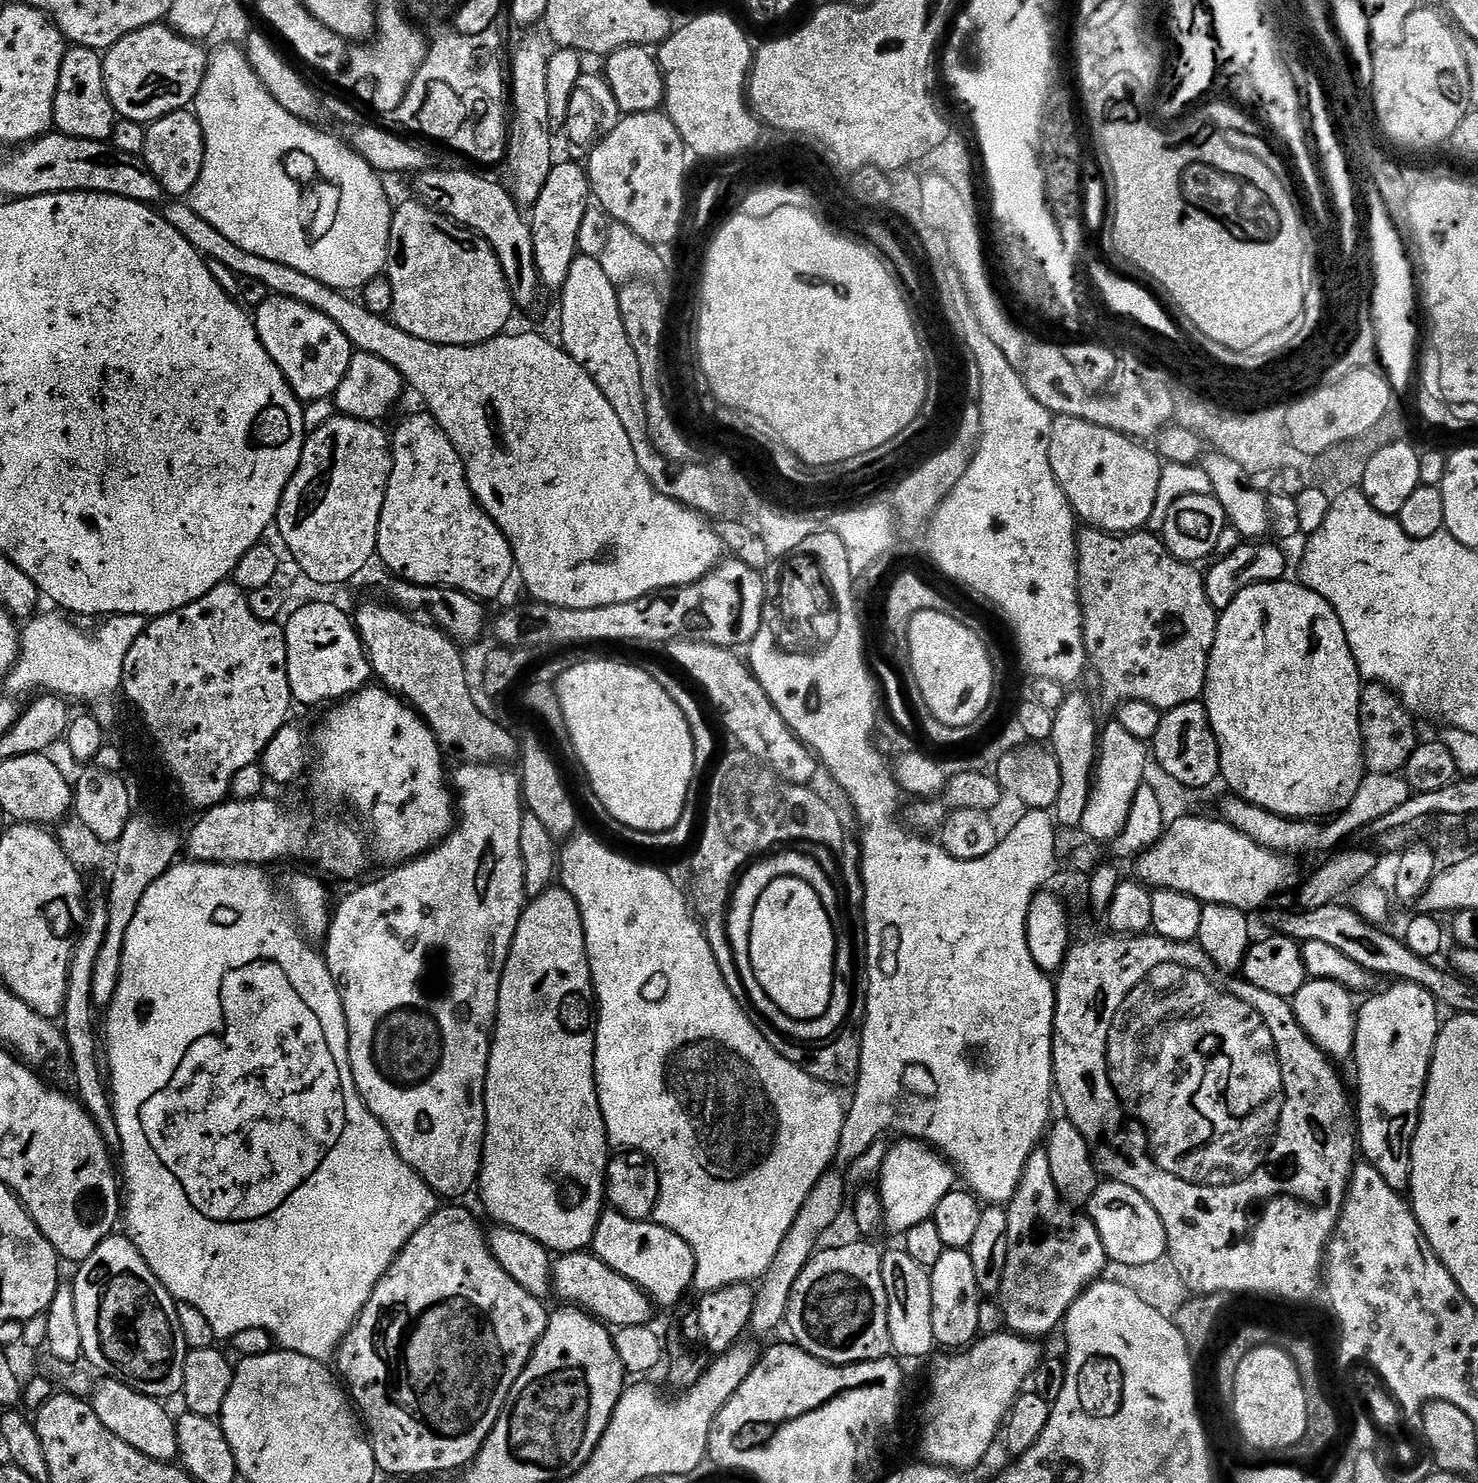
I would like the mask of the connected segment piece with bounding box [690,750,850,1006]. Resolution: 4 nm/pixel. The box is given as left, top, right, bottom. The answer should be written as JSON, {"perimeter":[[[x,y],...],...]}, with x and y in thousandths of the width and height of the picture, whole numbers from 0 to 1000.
{"perimeter":[[[497,506],[493,510],[488,509],[486,510],[486,514],[484,516],[484,521],[482,523],[482,529],[479,531],[479,551],[476,551],[475,558],[476,556],[476,562],[474,564],[474,570],[471,572],[471,575],[468,577],[468,604],[467,601],[467,610],[470,613],[470,617],[472,618],[473,622],[475,624],[476,627],[476,631],[480,635],[480,641],[483,643],[483,646],[486,649],[486,654],[488,657],[488,659],[491,662],[491,665],[494,668],[494,670],[497,670],[498,675],[502,678],[507,678],[507,672],[505,669],[505,666],[503,665],[502,659],[499,657],[499,651],[497,649],[497,643],[495,643],[495,639],[493,635],[493,608],[495,606],[495,599],[497,599],[499,593],[501,593],[502,589],[507,585],[507,581],[511,581],[512,579],[516,578],[518,576],[522,575],[522,571],[524,569],[533,569],[530,570],[544,570],[541,569],[558,569],[560,572],[564,572],[564,575],[568,576],[572,570],[575,567],[574,563],[572,563],[572,557],[567,553],[564,547],[562,546],[559,541],[556,541],[553,536],[551,535],[551,533],[547,531],[546,529],[535,529],[532,527],[528,525],[526,521],[524,520],[523,518],[520,518],[519,515],[516,514],[513,511],[510,511],[507,508],[503,506]]]}

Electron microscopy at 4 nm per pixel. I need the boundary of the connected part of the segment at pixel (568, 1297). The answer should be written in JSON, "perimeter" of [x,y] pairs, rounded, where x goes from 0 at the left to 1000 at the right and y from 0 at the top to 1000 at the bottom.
{"perimeter":[[[398,843],[383,844],[376,848],[373,854],[373,871],[379,873],[382,880],[394,882],[415,896],[442,892],[441,876],[432,866],[426,864],[426,862],[413,856],[410,851],[407,851]]]}

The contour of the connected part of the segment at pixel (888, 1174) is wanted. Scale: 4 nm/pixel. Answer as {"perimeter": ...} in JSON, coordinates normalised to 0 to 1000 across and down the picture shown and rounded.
{"perimeter":[[[609,767],[607,771],[599,776],[594,791],[594,803],[598,814],[598,828],[600,830],[611,832],[616,827],[631,822],[632,816],[641,804],[648,798],[648,791],[638,780],[634,778],[627,771],[622,769]]]}

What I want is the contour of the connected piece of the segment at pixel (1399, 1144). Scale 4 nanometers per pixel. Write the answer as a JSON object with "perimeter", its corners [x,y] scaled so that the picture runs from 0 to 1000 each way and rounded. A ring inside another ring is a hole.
{"perimeter":[[[949,662],[940,663],[940,666],[934,666],[933,668],[929,668],[925,672],[924,677],[919,678],[917,684],[917,706],[916,707],[916,715],[917,715],[917,736],[916,734],[916,755],[919,761],[919,777],[921,780],[928,787],[932,789],[932,792],[935,793],[938,800],[940,800],[940,802],[948,805],[953,803],[955,797],[955,769],[958,766],[958,763],[961,759],[961,747],[963,745],[963,734],[966,732],[966,719],[969,717],[969,709],[972,707],[972,701],[974,699],[974,694],[976,693],[975,680],[973,679],[973,675],[959,664],[951,664]]]}

